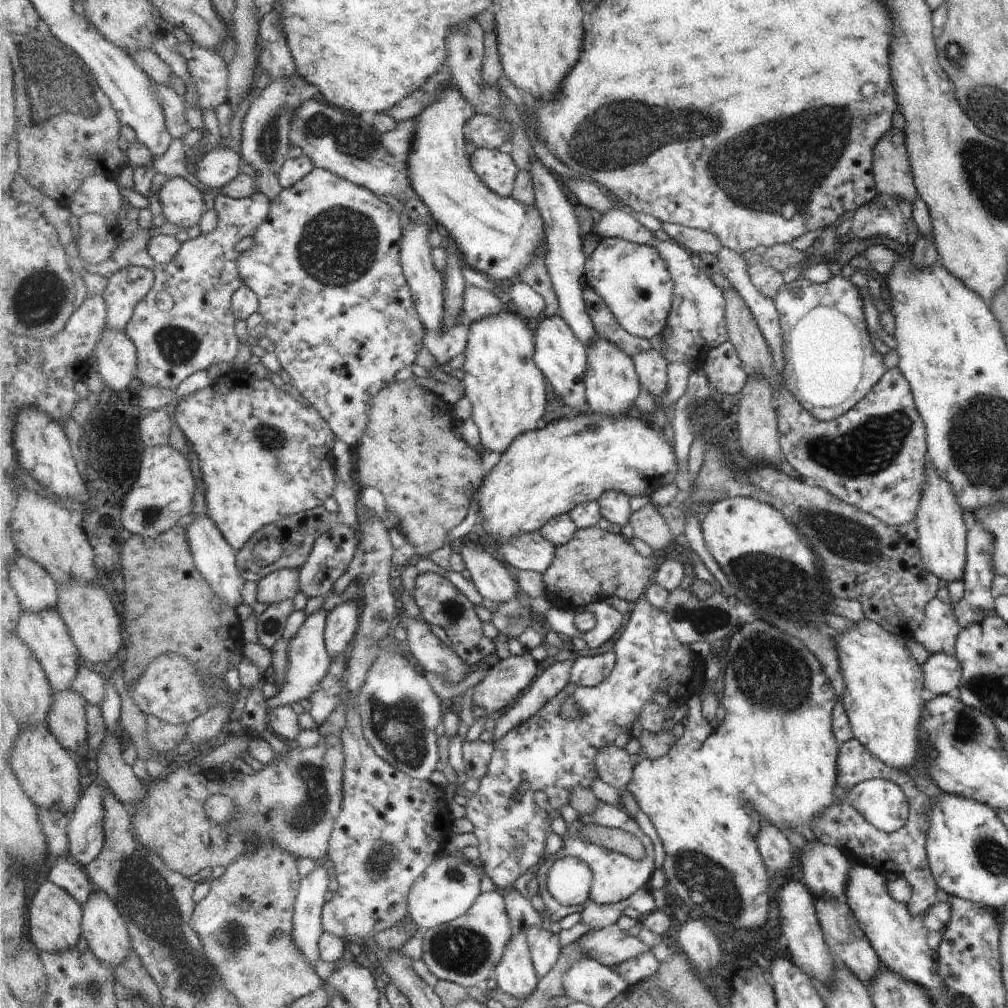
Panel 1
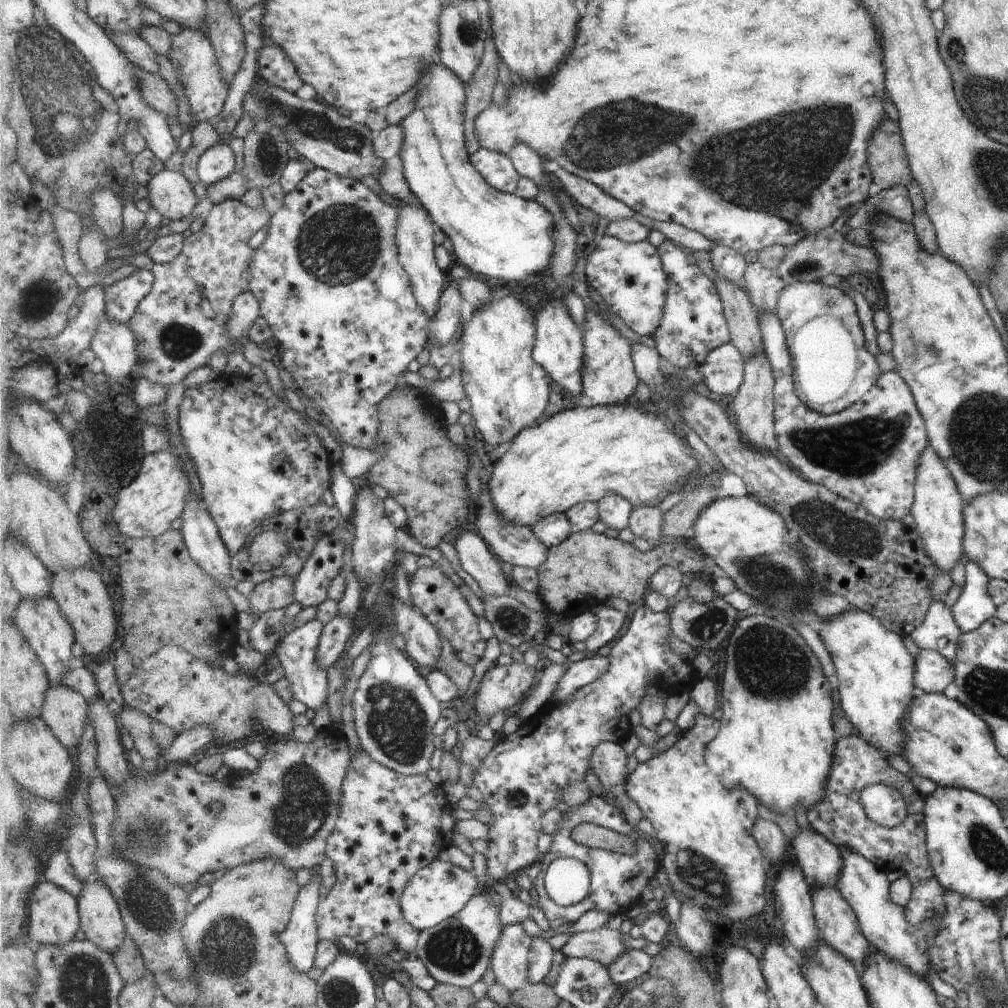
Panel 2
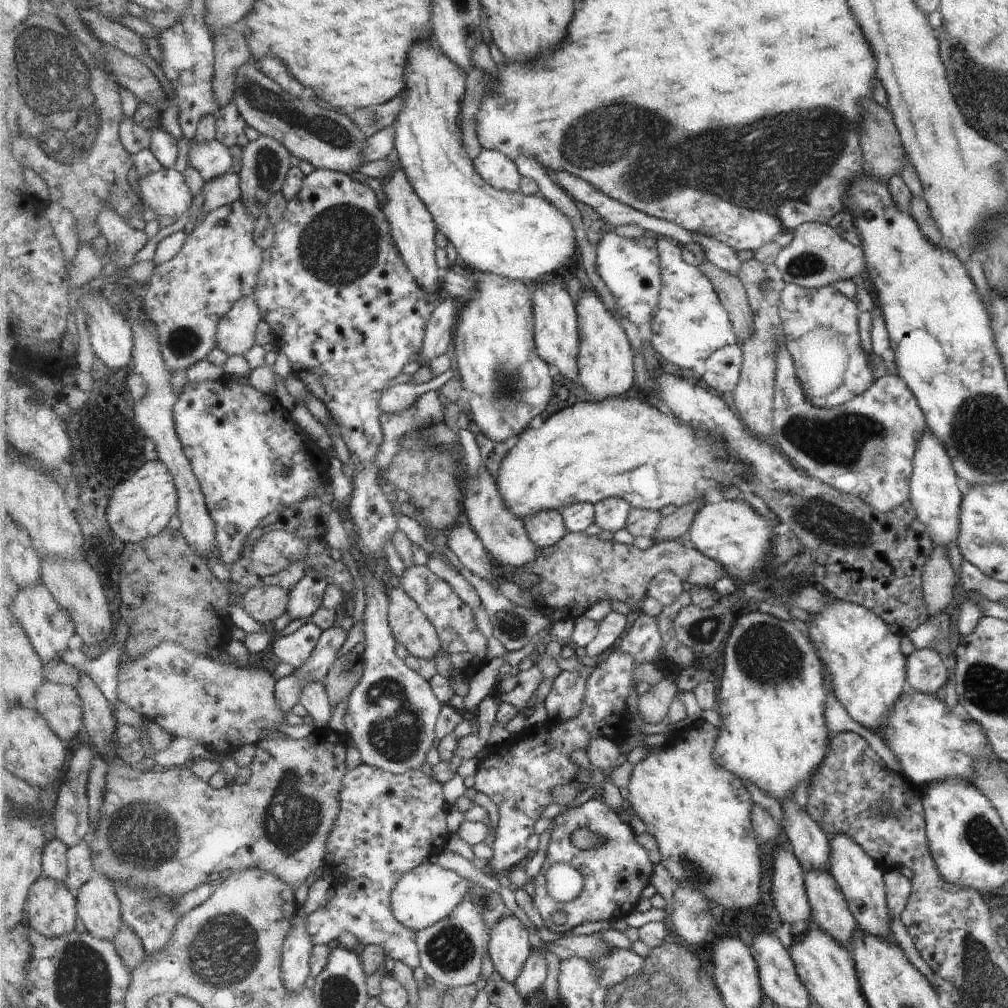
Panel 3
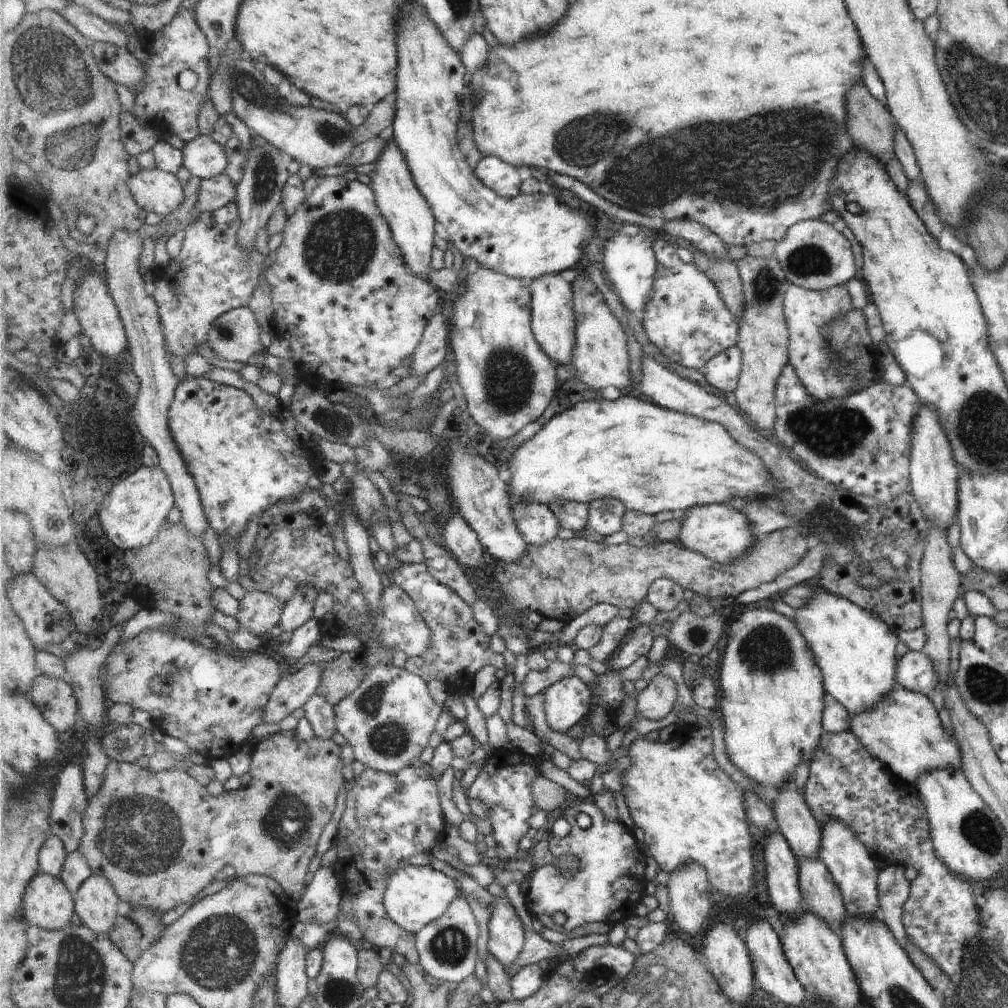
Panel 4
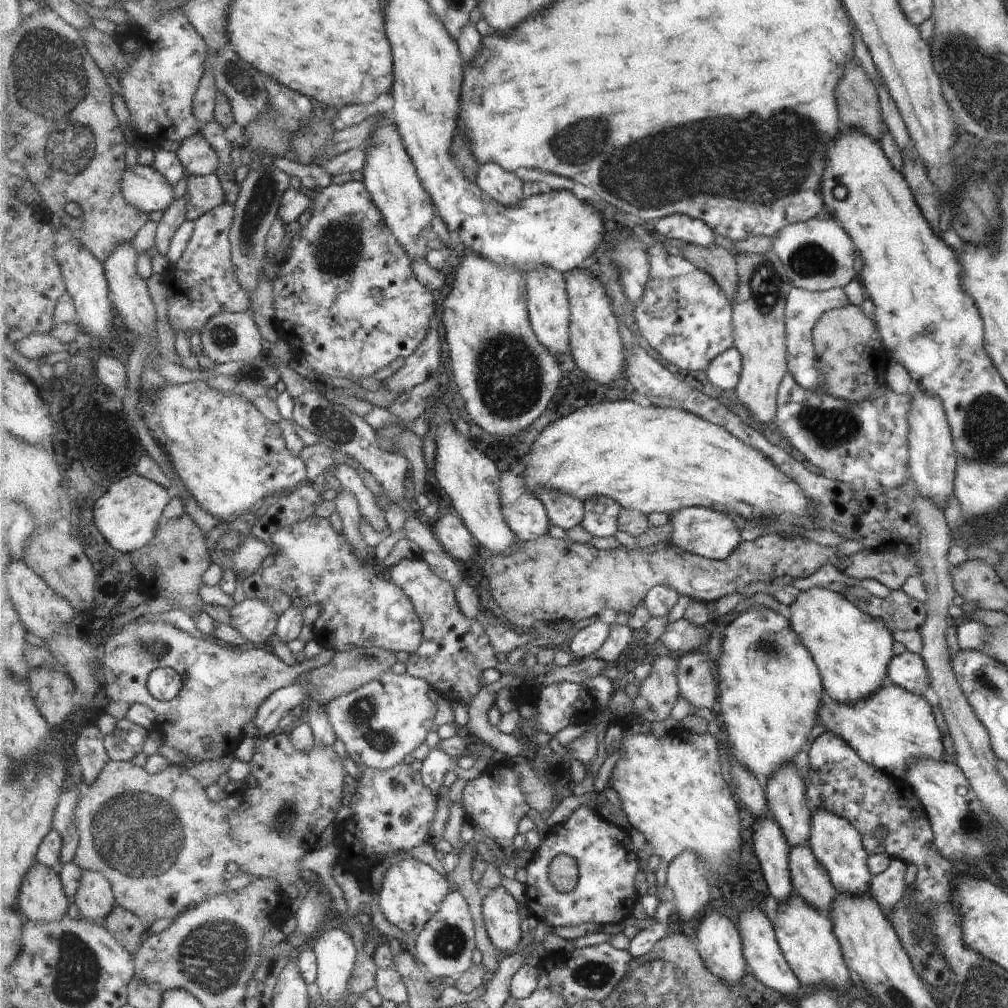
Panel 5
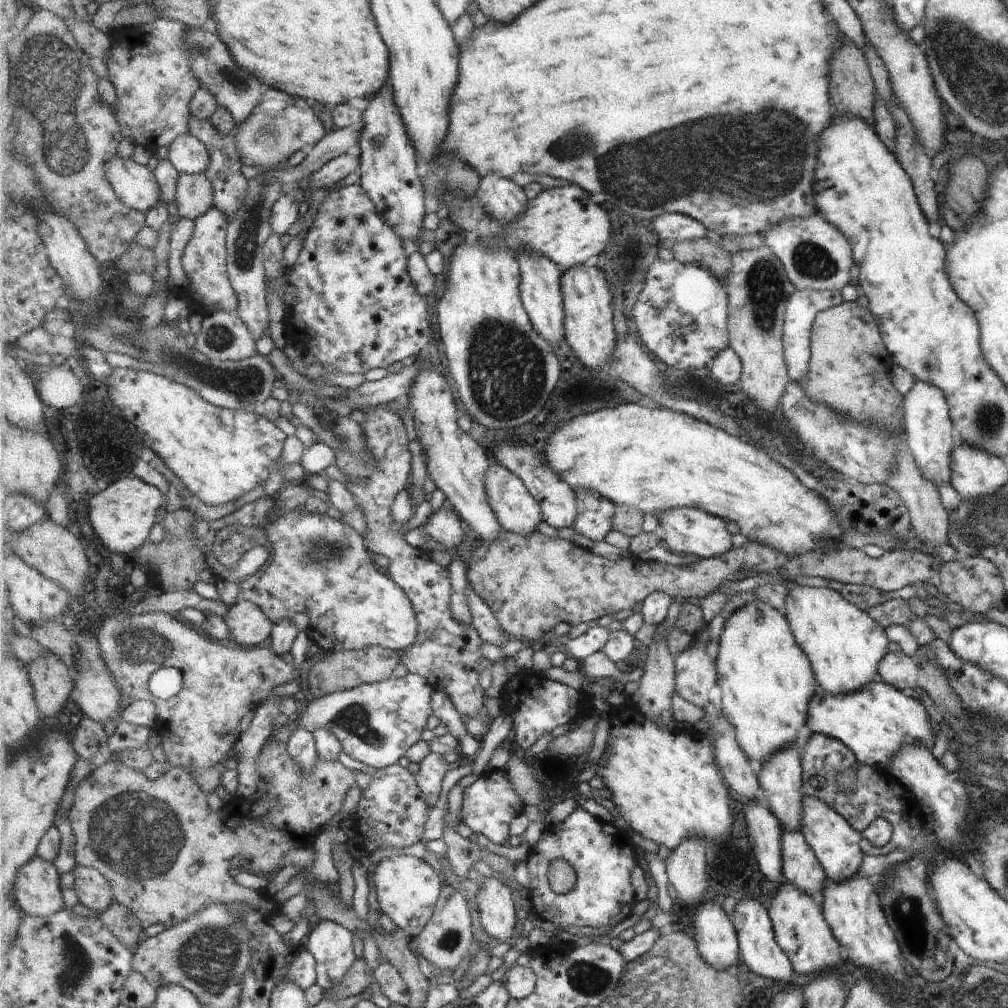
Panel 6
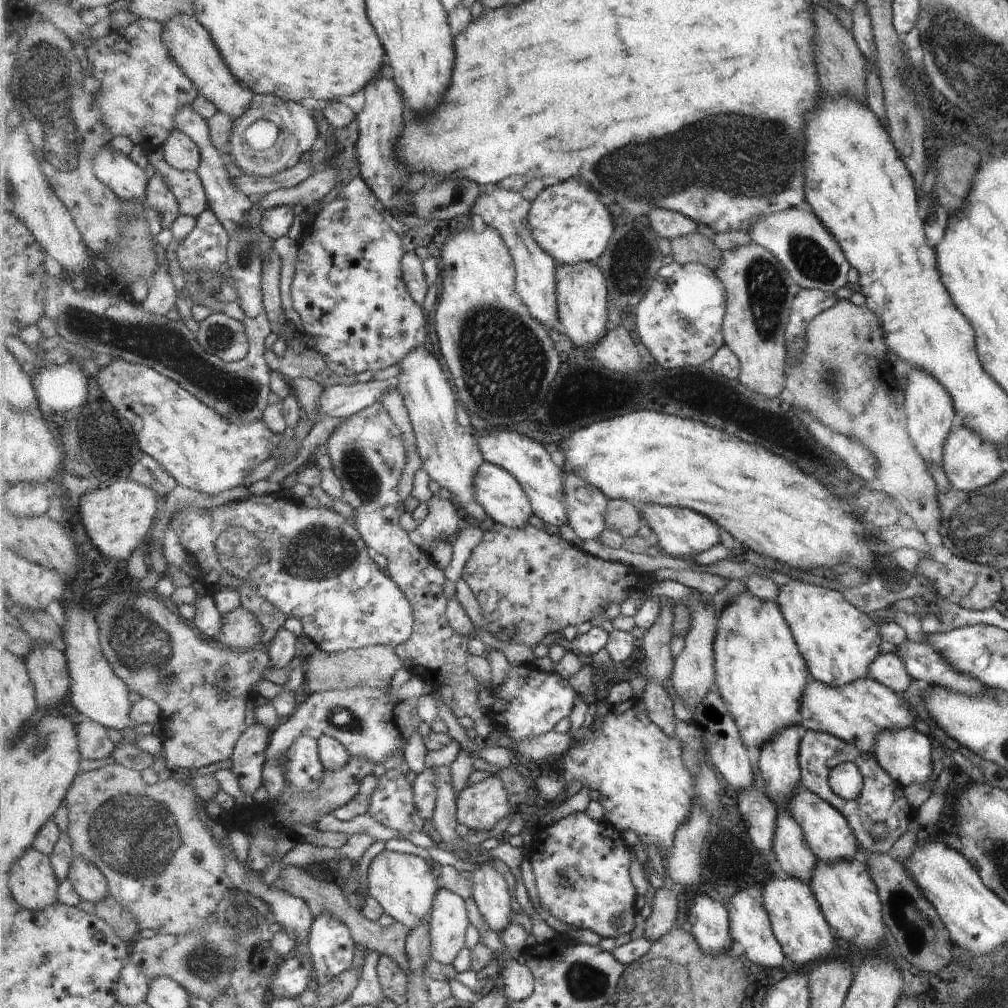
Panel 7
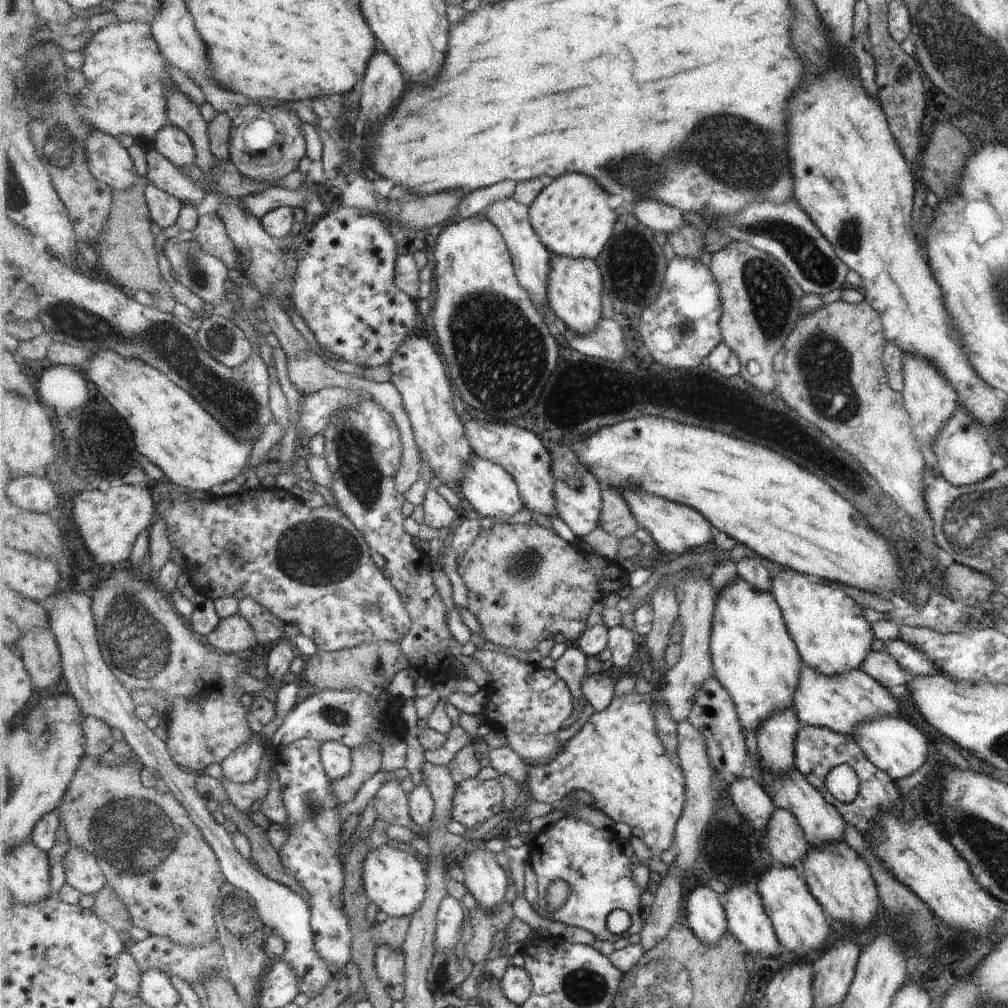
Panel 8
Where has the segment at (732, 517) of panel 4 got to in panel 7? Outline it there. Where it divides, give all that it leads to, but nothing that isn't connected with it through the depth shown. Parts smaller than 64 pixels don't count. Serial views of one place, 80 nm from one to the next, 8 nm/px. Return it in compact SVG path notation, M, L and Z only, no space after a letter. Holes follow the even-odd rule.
M639 503L637 508L642 518L655 531L659 548L664 554L672 557L693 557L721 543L722 528L708 516L693 509L672 507L657 503Z

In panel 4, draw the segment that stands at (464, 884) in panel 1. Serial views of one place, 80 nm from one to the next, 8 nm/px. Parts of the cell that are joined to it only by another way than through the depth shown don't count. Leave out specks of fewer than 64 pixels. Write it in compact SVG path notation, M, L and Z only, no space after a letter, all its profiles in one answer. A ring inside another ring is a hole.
M409 863L407 866L397 869L390 876L384 904L395 924L416 935L429 923L433 923L434 920L443 916L450 904L462 896L461 891L459 882L441 874L435 868L431 868L430 865L419 866Z

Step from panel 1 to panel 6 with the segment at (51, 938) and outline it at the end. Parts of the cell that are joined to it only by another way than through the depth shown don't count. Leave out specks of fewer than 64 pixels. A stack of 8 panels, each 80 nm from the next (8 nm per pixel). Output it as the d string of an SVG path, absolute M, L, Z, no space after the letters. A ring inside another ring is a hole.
M38 854L16 876L13 897L32 917L48 917L67 907L62 895L61 873Z

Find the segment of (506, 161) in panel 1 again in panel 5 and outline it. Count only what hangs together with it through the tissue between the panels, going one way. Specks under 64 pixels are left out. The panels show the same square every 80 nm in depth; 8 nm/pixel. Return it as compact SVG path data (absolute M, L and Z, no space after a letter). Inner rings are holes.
M499 163L481 165L476 184L499 204L509 208L518 207L526 198L524 182Z

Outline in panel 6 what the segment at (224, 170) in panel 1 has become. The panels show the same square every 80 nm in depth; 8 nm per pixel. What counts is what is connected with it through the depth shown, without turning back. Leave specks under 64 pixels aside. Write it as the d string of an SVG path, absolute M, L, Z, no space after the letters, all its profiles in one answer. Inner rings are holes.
M189 133L179 135L172 142L166 156L181 175L204 172L210 163L208 148Z

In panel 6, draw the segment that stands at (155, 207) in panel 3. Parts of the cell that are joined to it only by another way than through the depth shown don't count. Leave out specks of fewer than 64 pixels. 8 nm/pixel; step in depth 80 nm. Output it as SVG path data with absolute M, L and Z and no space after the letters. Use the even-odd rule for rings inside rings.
M115 158L106 164L106 177L111 186L127 206L138 211L147 211L153 206L159 206L162 202L162 186L156 180L156 174L152 166L143 166L132 158Z

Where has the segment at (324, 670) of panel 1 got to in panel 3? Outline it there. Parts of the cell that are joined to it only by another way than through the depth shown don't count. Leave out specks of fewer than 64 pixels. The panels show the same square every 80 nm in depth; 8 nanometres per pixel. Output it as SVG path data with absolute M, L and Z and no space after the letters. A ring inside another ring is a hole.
M307 622L290 635L275 637L273 652L282 662L298 671L315 650L323 631L319 626ZM322 682L308 683L300 699L307 714L314 720L314 731L329 728L333 710L331 710L331 702L329 702L325 685Z

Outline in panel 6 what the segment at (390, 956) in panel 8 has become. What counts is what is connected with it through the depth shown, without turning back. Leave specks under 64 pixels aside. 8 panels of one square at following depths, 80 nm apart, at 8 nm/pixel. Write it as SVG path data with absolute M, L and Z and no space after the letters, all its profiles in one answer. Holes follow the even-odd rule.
M383 960L375 969L373 975L380 985L381 992L390 1002L396 1002L405 1007L410 1006L411 995L406 980L400 970L387 960Z

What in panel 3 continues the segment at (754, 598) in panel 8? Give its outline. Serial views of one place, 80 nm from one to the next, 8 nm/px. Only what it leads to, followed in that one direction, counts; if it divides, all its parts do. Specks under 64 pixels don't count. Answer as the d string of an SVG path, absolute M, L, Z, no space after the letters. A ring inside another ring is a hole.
M751 611L746 615L737 618L734 627L731 629L730 637L724 646L724 671L720 679L720 690L718 691L719 716L722 721L722 730L718 736L718 744L714 750L714 759L729 772L735 773L737 777L755 784L758 788L765 791L771 797L783 802L787 797L792 798L791 794L796 784L806 783L809 775L817 768L817 765L823 758L824 748L827 744L827 728L823 720L824 704L826 703L827 690L823 686L823 676L821 676L821 664L815 658L813 646L807 642L807 638L803 634L797 632L797 628L793 623L780 620L775 616L760 611Z

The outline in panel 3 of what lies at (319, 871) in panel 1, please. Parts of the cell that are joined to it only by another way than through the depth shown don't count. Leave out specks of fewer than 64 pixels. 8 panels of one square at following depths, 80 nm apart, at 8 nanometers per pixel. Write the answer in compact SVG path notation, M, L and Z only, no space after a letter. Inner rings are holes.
M299 906L298 914L292 924L292 930L284 944L282 954L282 979L287 990L299 993L303 984L311 974L311 955L314 944L306 929L306 918L309 916L304 911L304 906Z

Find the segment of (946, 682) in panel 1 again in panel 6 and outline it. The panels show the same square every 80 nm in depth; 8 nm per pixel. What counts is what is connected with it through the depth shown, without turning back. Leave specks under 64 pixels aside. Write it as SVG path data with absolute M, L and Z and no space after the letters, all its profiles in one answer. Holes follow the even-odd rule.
M901 651L885 653L876 666L877 680L890 684L893 688L914 696L916 688L919 688L918 679L919 664Z

